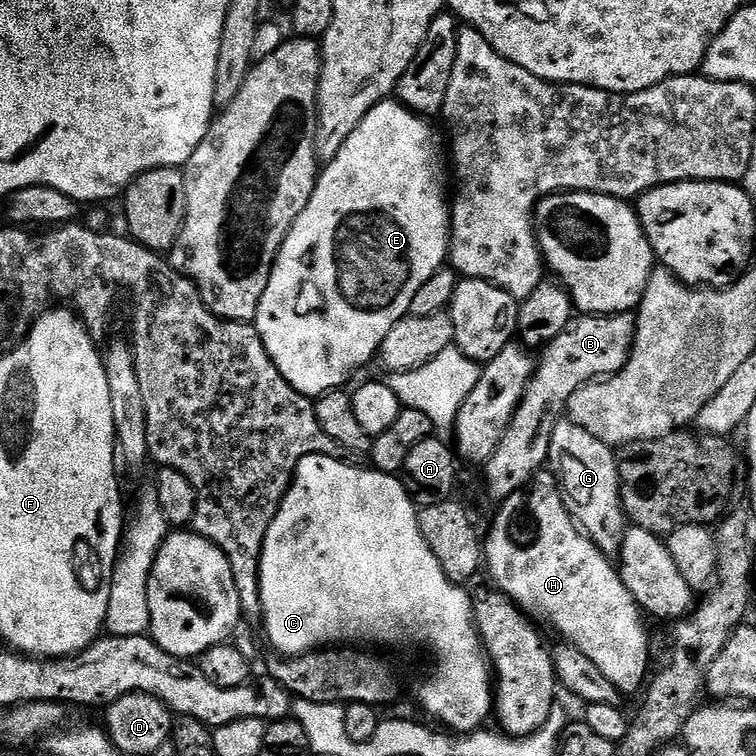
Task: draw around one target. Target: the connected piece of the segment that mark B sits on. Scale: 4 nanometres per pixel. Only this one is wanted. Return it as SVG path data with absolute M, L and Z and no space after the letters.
M617 312L614 316L573 315L566 330L543 349L544 357L539 357L535 365L498 450L482 465L484 488L490 499L503 502L531 484L536 473L548 464L550 438L554 438L554 426L565 419L570 398L580 388L621 372L630 358L635 337L636 318L632 312Z

